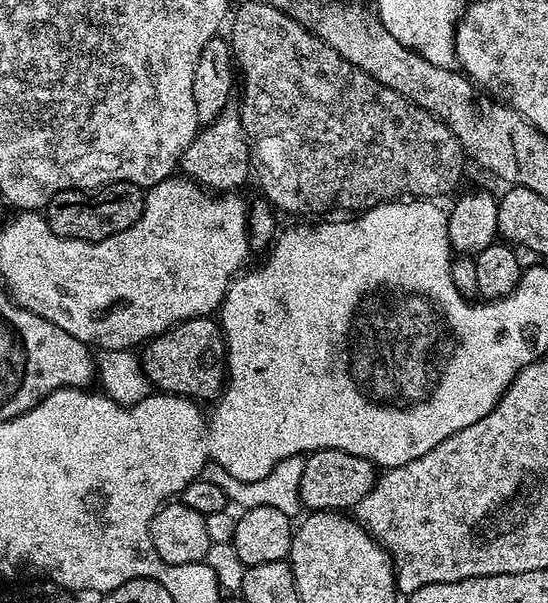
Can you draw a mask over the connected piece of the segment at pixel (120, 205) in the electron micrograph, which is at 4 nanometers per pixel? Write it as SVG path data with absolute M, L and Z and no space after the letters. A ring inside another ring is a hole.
M113 182L96 190L65 190L44 207L46 222L62 238L75 238L85 242L99 242L116 232L124 232L124 228L132 228L136 220L140 220L140 212L144 212L146 199L143 187L131 182Z

